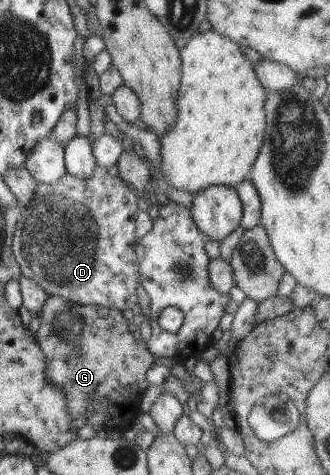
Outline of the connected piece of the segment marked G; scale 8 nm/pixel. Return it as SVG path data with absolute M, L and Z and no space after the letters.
M53 295L36 316L40 327L32 336L45 356L45 376L65 392L69 416L77 418L91 407L94 413L86 424L98 426L102 435L113 427L129 428L140 413L142 395L149 387L145 373L156 364L156 356L137 334L129 332L122 310L81 305Z

